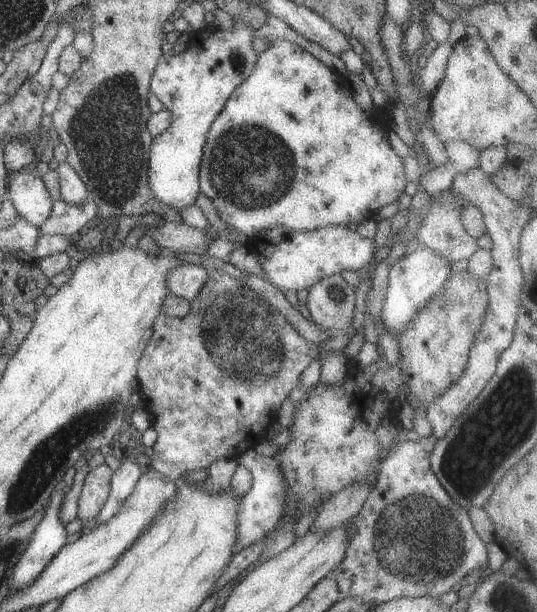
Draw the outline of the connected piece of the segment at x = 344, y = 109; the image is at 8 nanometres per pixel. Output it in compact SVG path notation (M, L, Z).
M281 39L272 40L269 49L258 54L253 72L232 92L225 108L211 123L200 164L200 192L214 202L216 214L225 224L244 232L252 241L273 227L285 226L294 231L316 231L328 226L355 227L365 219L373 218L380 208L397 200L403 194L405 177L403 158L391 148L389 142L390 117L372 108L362 112L352 97L352 88L346 76L330 69L315 56L298 45Z

